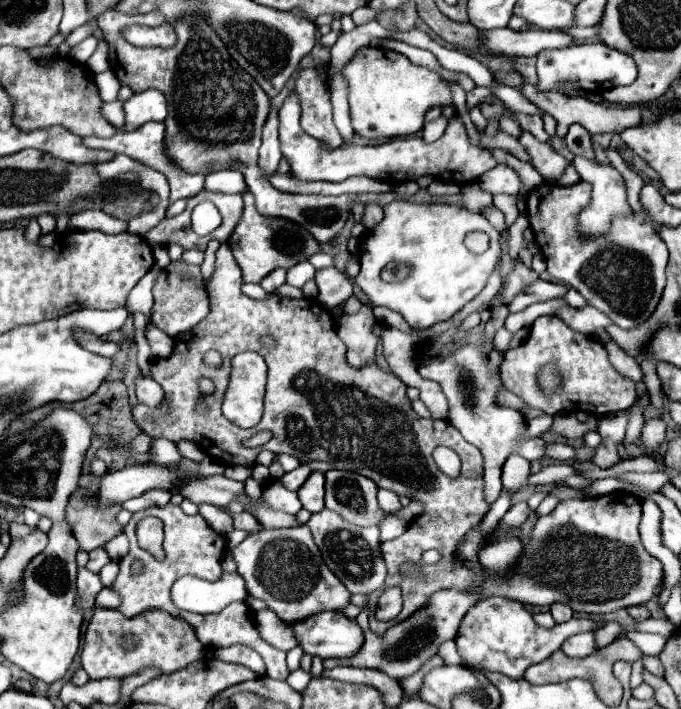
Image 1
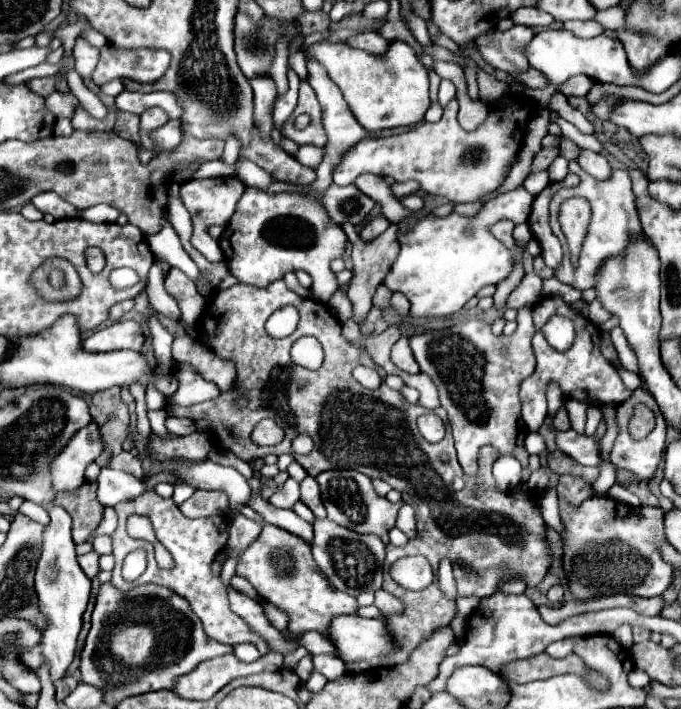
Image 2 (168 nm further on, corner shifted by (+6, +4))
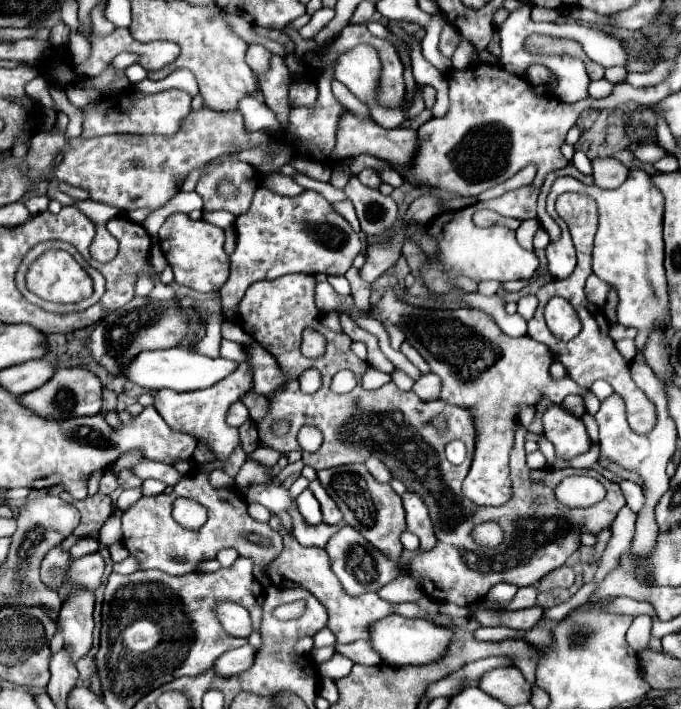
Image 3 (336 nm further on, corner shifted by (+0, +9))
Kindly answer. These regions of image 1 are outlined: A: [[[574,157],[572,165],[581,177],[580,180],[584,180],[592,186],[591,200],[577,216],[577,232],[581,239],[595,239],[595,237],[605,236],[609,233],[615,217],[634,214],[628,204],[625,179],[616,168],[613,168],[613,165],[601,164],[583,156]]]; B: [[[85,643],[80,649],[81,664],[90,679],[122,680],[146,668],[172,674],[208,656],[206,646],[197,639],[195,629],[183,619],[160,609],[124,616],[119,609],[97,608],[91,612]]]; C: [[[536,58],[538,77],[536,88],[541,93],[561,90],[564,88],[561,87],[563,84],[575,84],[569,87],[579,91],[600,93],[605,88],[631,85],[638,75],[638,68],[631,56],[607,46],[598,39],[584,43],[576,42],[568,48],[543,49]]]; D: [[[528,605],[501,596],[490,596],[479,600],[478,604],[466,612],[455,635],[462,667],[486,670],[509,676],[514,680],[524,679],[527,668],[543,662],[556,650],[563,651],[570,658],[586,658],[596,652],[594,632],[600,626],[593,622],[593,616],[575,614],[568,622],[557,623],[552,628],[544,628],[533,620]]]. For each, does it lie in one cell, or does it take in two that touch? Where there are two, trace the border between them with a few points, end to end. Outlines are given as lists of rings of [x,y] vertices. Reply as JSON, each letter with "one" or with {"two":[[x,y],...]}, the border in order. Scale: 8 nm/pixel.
{"A":"one","B":"one","C":"one","D":{"two":[[593,633],[586,631],[571,635],[560,648]]}}

